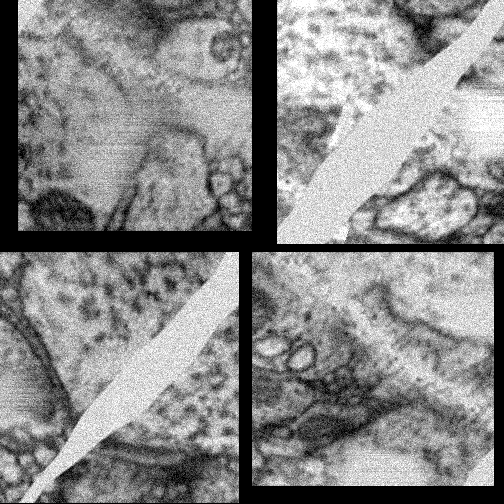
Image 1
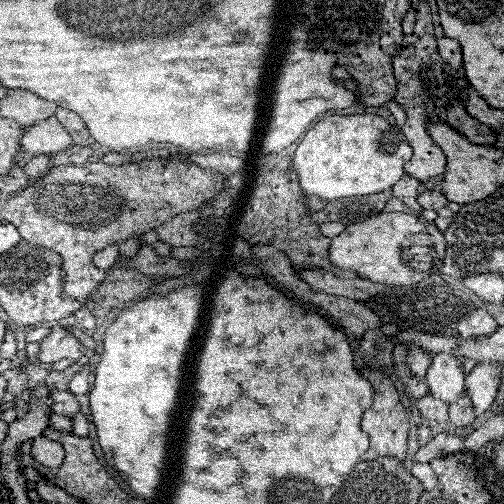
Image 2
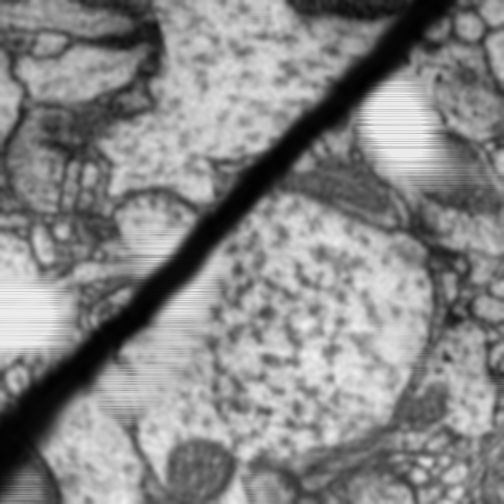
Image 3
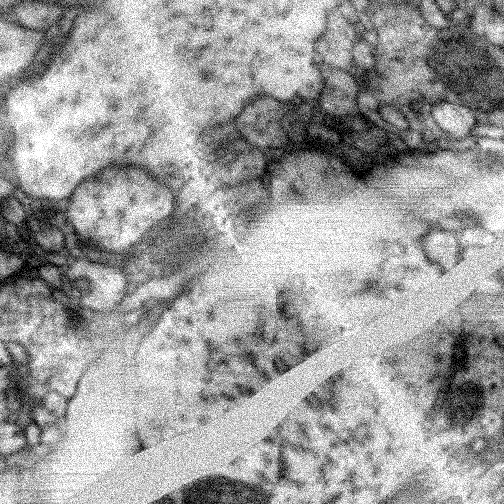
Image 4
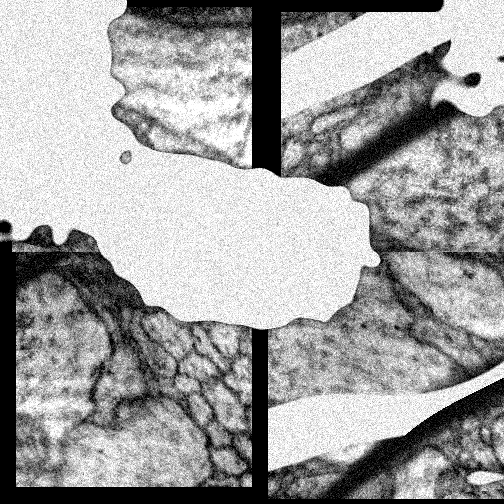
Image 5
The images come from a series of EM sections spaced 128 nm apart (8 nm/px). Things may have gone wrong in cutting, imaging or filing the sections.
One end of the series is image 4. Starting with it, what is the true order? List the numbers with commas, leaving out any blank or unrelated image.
4, 1, 3, 5, 2

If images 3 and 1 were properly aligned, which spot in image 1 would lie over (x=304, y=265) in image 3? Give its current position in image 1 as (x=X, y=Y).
(x=141, y=268)

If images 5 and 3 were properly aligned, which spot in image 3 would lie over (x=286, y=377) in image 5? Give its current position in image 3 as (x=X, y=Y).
(x=273, y=130)

